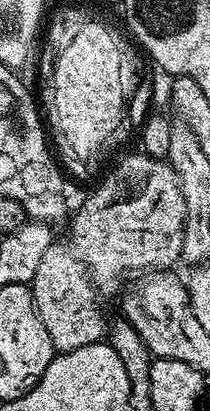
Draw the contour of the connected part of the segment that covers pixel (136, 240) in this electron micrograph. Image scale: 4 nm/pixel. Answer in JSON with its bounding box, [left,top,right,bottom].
[30,153,186,352]

